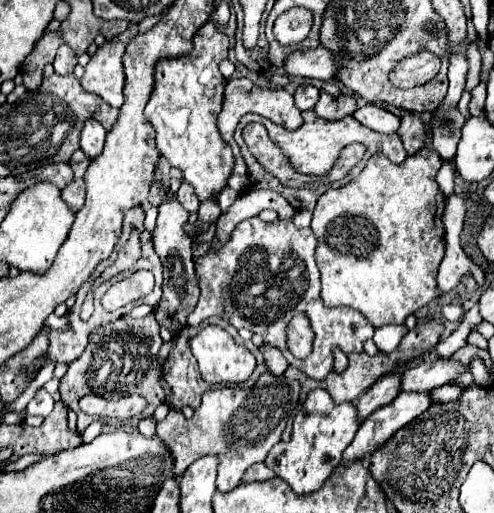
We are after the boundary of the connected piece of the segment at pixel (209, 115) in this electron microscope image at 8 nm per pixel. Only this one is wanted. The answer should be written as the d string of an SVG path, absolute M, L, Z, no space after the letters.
M207 21L193 37L193 49L187 55L157 61L155 87L145 107L145 117L157 131L157 149L171 167L183 171L183 179L195 187L201 201L215 197L233 171L231 147L217 129L225 89L225 77L219 73L217 63L227 57L227 47L229 37L213 21Z

